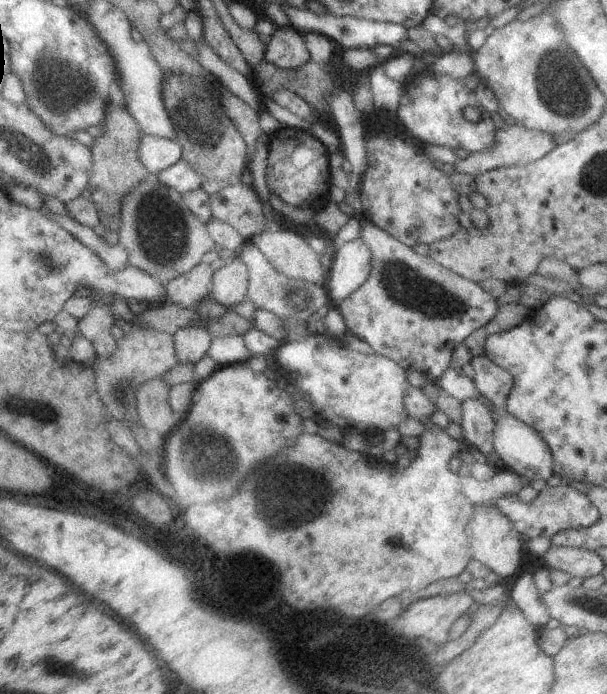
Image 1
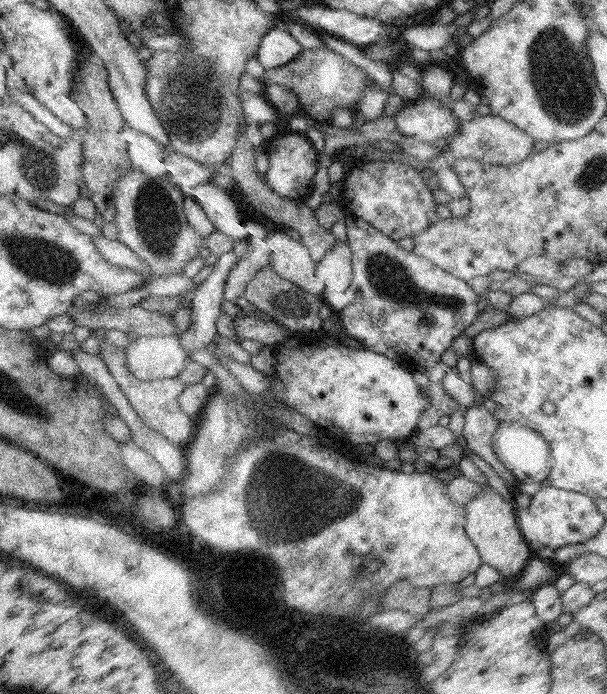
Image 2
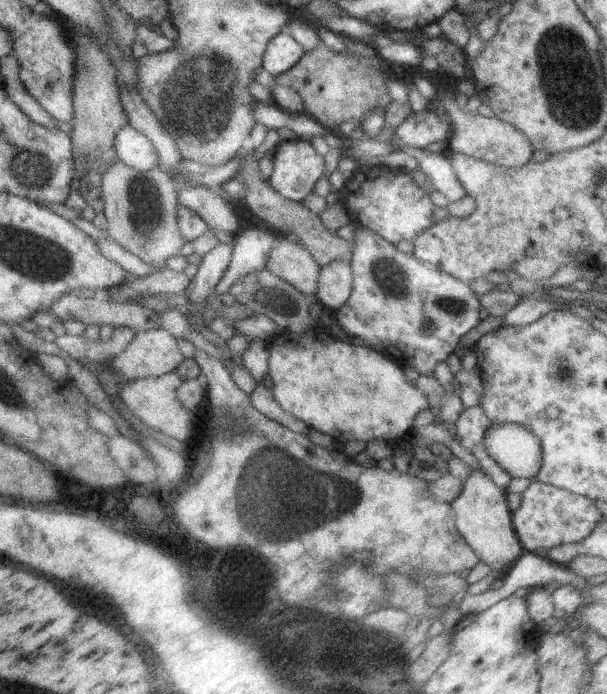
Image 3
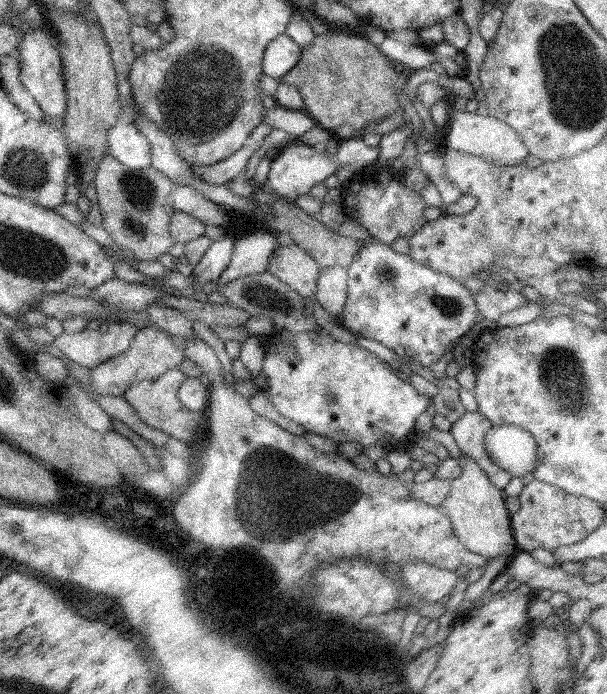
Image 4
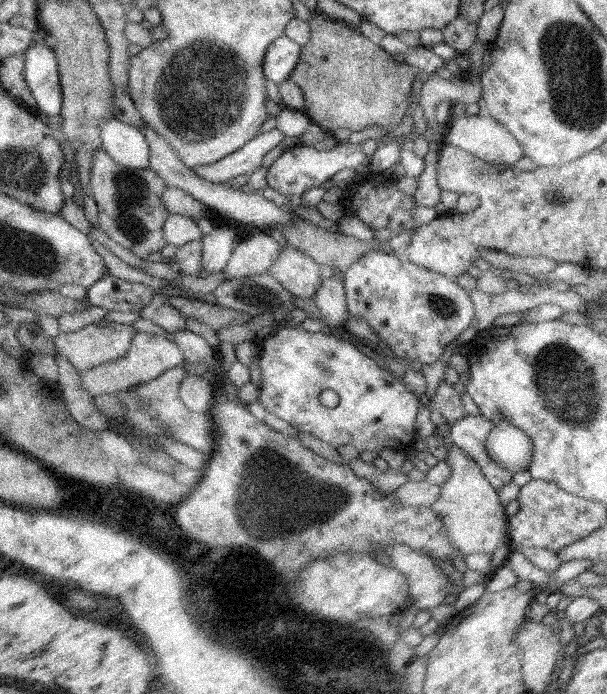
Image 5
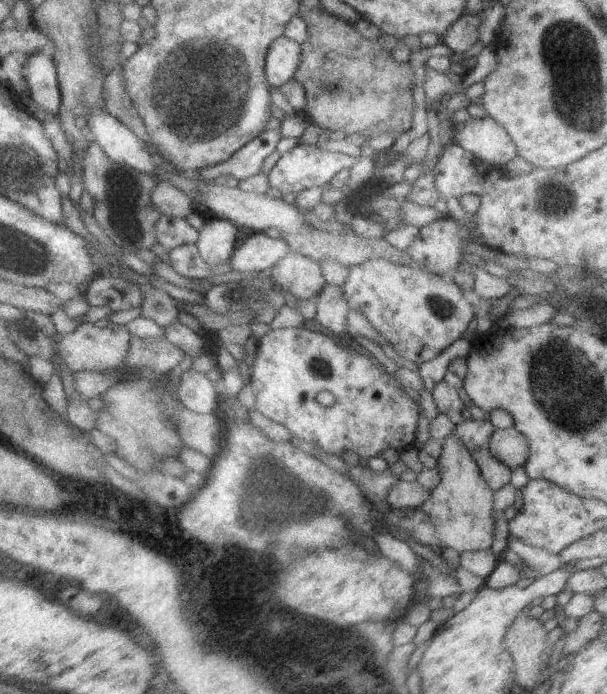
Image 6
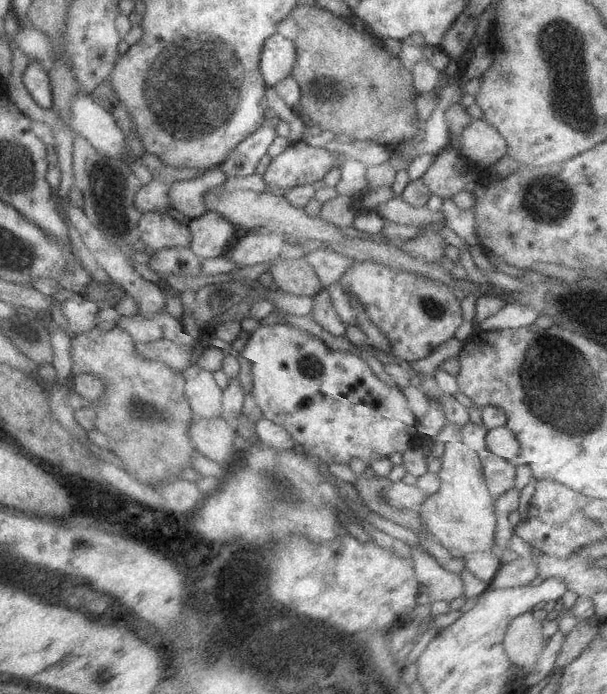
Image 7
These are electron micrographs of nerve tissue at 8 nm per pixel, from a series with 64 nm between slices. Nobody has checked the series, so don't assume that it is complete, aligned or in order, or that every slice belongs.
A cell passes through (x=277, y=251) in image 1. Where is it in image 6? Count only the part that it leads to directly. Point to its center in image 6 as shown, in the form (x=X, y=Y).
(x=303, y=276)

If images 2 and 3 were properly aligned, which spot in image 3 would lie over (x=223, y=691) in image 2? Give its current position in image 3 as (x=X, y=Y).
(x=217, y=688)

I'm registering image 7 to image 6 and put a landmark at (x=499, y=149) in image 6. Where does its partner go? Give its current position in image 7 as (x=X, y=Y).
(x=492, y=147)

